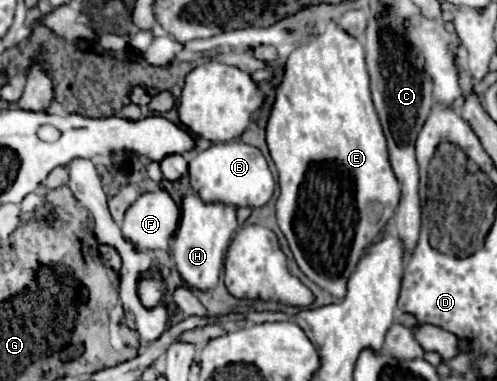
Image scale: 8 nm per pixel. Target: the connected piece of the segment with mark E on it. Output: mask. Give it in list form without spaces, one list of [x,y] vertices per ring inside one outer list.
[[[328,23],[326,31],[322,35],[312,37],[308,43],[300,45],[296,51],[292,51],[288,55],[284,81],[276,91],[276,103],[274,103],[274,109],[272,109],[268,127],[266,127],[266,141],[268,141],[272,161],[278,169],[280,195],[278,195],[278,201],[276,201],[276,217],[278,217],[278,225],[280,225],[282,233],[288,239],[288,245],[294,253],[294,259],[296,259],[298,267],[306,273],[306,277],[310,277],[318,287],[322,287],[324,291],[328,291],[330,295],[334,295],[338,299],[344,299],[348,277],[352,275],[354,267],[358,265],[358,259],[362,259],[362,251],[366,251],[366,247],[370,247],[370,243],[374,243],[374,239],[378,239],[380,229],[386,231],[388,221],[392,219],[392,215],[398,207],[398,199],[400,199],[398,179],[396,179],[396,175],[390,167],[390,157],[388,157],[388,151],[386,151],[386,137],[382,135],[382,125],[378,123],[378,113],[374,111],[374,103],[370,99],[370,77],[368,77],[368,71],[366,71],[364,49],[362,49],[358,39],[344,33],[336,23]]]

